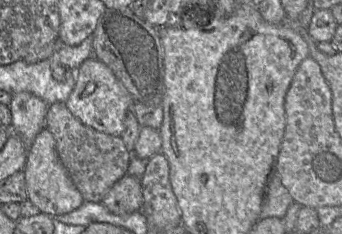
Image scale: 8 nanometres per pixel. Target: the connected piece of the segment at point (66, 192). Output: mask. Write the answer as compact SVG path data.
M44 128L36 136L24 167L28 198L42 213L50 216L67 214L79 208L84 199L61 163L53 134Z

